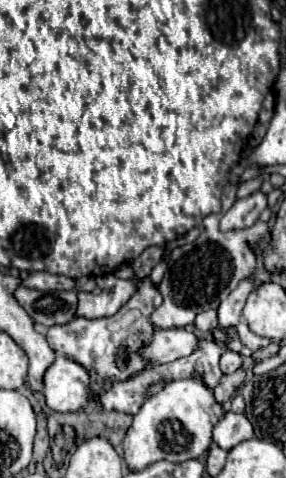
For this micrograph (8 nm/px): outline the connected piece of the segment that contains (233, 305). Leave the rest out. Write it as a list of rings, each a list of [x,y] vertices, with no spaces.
[[[248,275],[238,283],[238,287],[220,303],[218,321],[222,329],[236,327],[242,321],[242,309],[246,305],[248,295],[254,291],[254,275]]]

